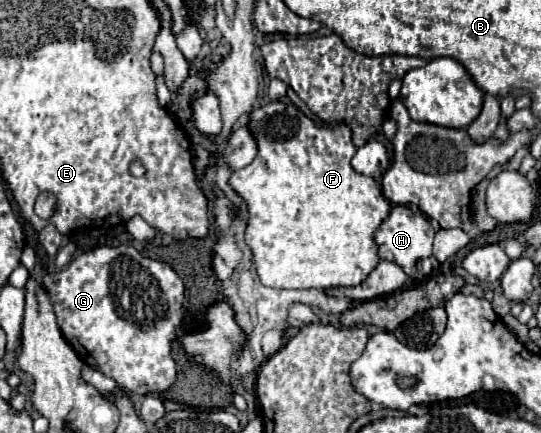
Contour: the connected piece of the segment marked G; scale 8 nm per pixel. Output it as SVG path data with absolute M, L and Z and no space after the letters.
M104 246L76 256L60 272L46 274L42 284L50 292L64 338L84 364L114 378L116 384L124 388L124 394L160 394L174 384L176 362L170 346L176 340L176 328L182 320L184 284L170 264L142 256L134 246Z

